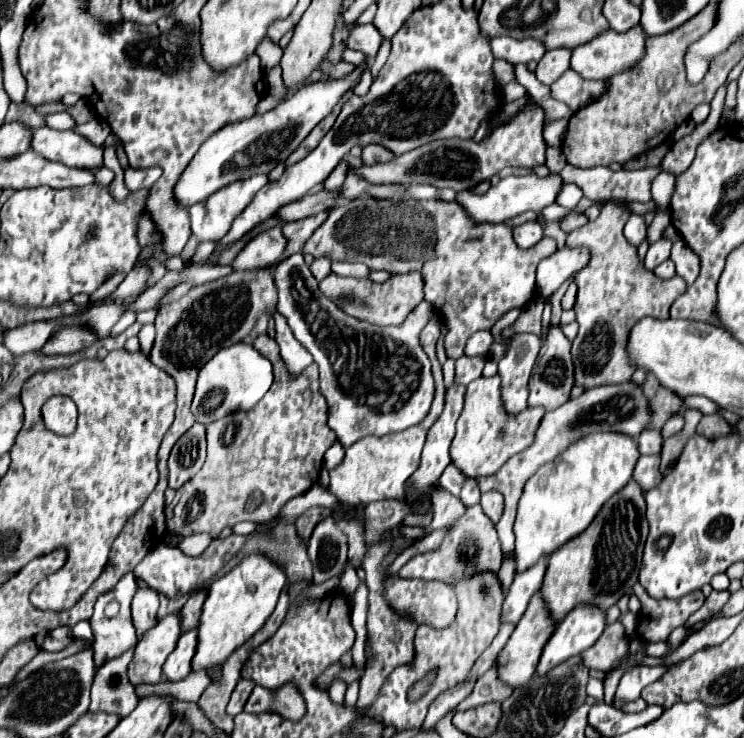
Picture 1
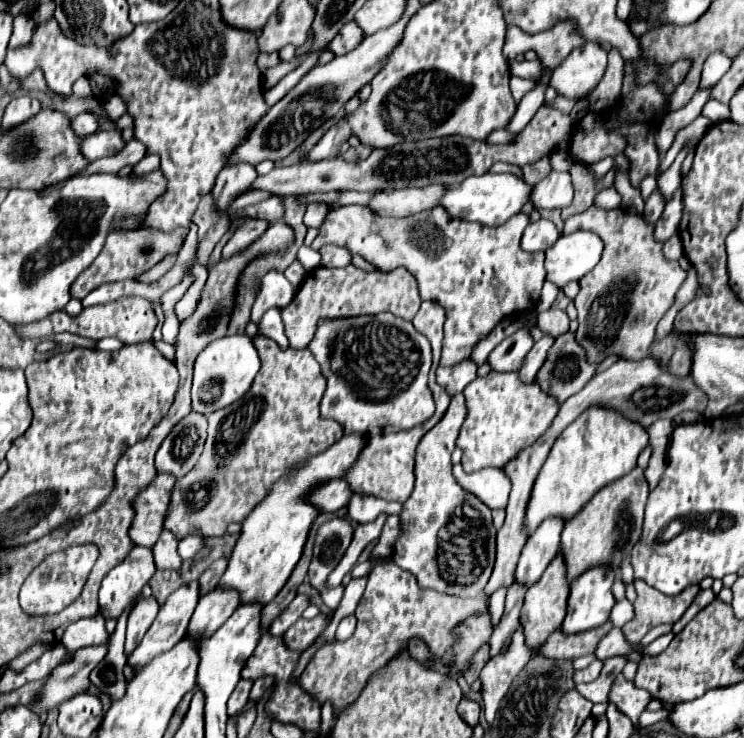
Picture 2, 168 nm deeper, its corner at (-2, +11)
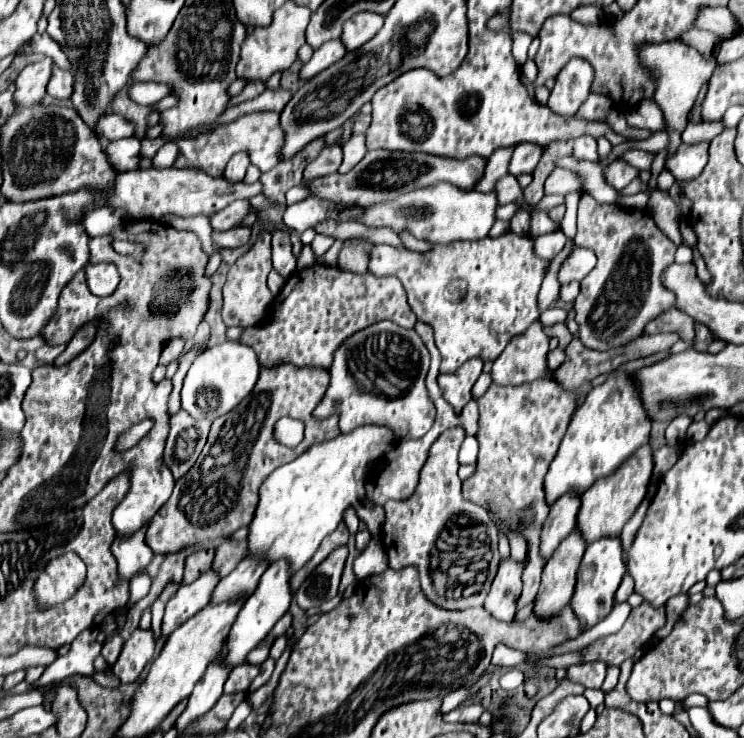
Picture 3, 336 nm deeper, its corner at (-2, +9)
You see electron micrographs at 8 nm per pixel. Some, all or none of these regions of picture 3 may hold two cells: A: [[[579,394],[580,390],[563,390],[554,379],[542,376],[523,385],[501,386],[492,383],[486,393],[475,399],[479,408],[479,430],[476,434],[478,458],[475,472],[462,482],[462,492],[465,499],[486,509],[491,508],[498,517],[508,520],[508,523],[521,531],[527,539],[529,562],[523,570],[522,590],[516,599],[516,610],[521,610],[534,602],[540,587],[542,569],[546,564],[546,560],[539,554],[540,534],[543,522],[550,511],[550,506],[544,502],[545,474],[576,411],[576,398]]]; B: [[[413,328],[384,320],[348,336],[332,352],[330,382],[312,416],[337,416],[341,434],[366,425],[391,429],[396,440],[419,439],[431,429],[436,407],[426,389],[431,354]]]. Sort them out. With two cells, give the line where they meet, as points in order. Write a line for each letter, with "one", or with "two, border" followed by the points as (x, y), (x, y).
A: one
B: one

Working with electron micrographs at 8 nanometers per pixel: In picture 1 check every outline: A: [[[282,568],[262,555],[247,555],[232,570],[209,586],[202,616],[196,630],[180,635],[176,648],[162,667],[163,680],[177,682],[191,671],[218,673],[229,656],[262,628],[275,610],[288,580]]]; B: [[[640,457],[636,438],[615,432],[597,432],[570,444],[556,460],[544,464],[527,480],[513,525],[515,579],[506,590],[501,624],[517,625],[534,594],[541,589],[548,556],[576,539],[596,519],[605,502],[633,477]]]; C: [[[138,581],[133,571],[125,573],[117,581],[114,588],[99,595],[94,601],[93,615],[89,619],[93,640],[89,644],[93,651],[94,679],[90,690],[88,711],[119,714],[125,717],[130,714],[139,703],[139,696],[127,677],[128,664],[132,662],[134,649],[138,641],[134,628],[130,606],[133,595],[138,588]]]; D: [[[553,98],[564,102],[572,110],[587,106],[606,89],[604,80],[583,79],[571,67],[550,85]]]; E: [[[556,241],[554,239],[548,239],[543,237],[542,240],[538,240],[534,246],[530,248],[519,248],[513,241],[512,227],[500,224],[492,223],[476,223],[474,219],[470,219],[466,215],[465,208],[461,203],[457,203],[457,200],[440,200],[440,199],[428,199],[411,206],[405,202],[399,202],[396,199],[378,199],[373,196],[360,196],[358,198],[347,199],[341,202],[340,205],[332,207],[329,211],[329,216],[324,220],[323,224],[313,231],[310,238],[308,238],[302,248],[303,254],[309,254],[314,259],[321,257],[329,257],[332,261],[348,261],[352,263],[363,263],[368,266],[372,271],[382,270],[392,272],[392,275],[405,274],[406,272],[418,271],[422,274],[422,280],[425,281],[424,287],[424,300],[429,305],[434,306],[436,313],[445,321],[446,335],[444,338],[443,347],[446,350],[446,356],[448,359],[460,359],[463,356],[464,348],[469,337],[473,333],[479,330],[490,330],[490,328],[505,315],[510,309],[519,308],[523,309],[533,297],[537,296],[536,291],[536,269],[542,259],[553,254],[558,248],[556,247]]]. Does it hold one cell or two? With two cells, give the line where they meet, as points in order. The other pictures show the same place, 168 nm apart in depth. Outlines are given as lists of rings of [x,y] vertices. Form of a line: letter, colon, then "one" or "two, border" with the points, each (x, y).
A: two, border (196, 629), (196, 648), (190, 664), (192, 670)
B: two, border (547, 557), (542, 557), (532, 566), (517, 573)
C: two, border (133, 649), (130, 647), (109, 659), (95, 672)
D: one
E: one

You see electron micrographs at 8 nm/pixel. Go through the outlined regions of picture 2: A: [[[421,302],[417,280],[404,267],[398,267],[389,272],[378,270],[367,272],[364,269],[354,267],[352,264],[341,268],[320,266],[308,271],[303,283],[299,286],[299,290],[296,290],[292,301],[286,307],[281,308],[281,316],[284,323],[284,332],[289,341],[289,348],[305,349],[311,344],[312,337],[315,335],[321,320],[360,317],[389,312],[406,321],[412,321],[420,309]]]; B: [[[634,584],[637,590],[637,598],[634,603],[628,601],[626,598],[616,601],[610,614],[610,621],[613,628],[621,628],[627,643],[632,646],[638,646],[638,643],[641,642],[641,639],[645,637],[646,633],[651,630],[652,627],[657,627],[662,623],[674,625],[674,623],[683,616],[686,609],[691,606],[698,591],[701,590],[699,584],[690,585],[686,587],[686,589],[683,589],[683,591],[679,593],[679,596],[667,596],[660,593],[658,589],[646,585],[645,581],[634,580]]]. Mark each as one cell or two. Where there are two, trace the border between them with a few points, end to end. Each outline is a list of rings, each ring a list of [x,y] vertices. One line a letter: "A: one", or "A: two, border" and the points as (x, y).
A: one
B: two, border (632, 603), (633, 615), (619, 627)

